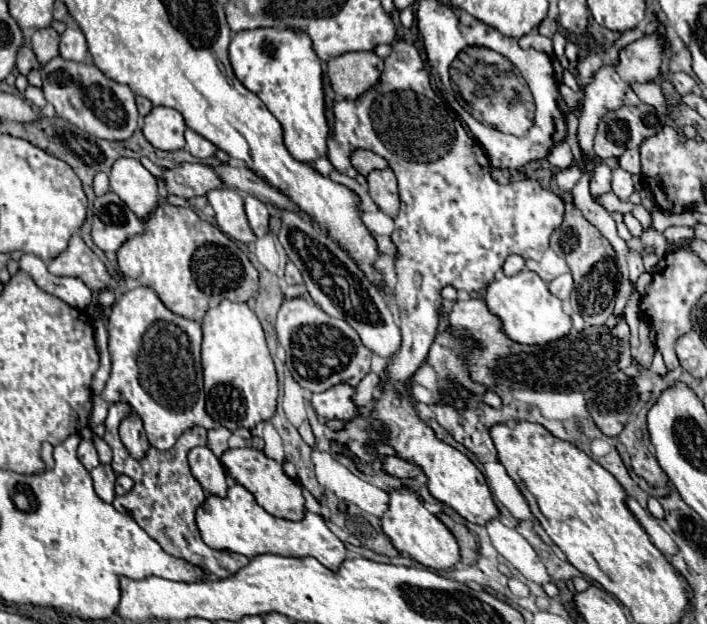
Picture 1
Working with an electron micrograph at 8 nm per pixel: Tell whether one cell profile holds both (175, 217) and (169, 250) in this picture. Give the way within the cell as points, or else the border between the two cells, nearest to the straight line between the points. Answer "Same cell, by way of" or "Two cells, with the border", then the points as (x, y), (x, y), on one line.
Same cell, by way of (171, 235)

